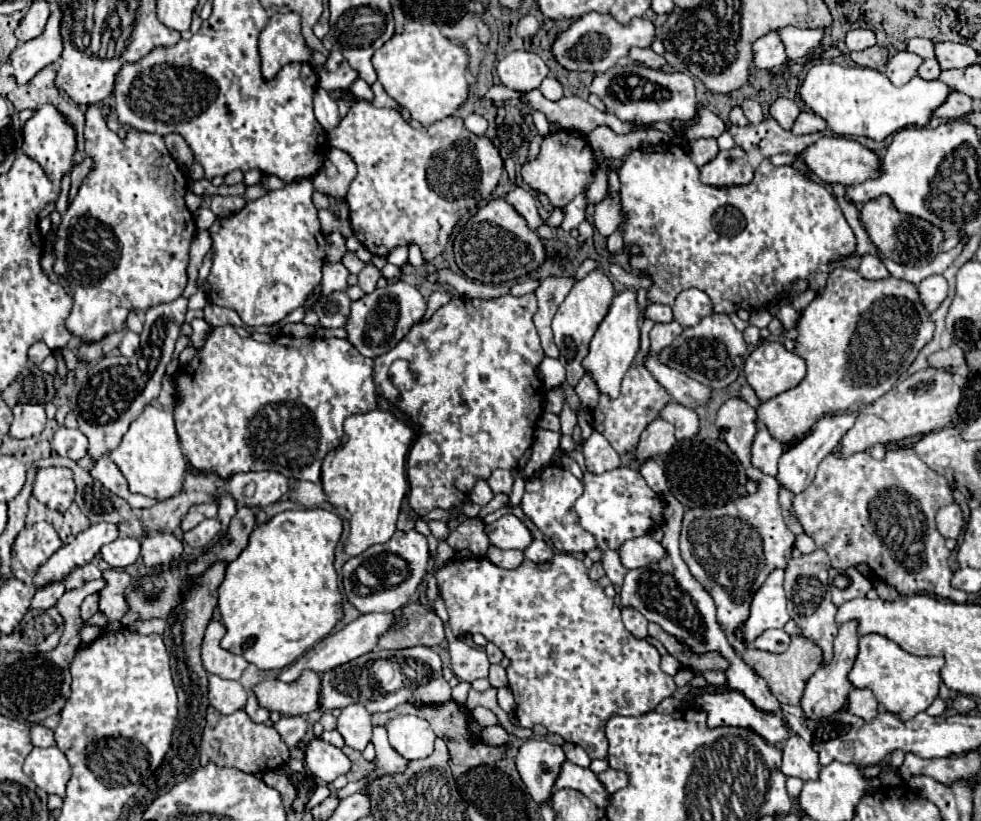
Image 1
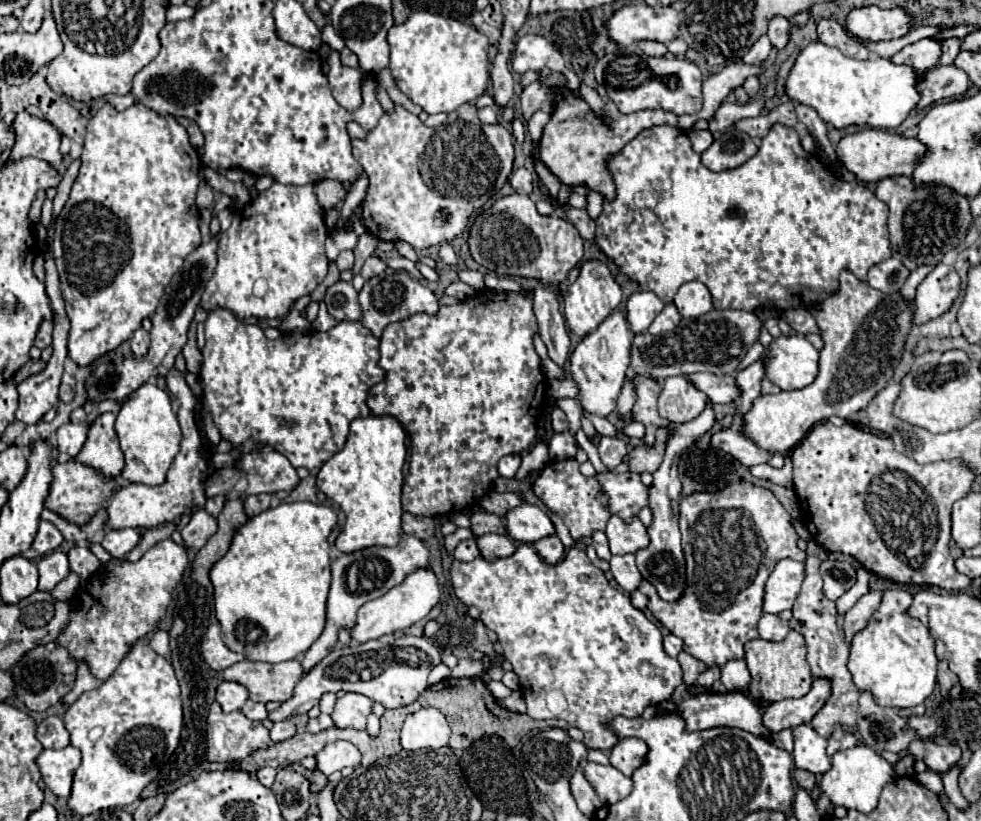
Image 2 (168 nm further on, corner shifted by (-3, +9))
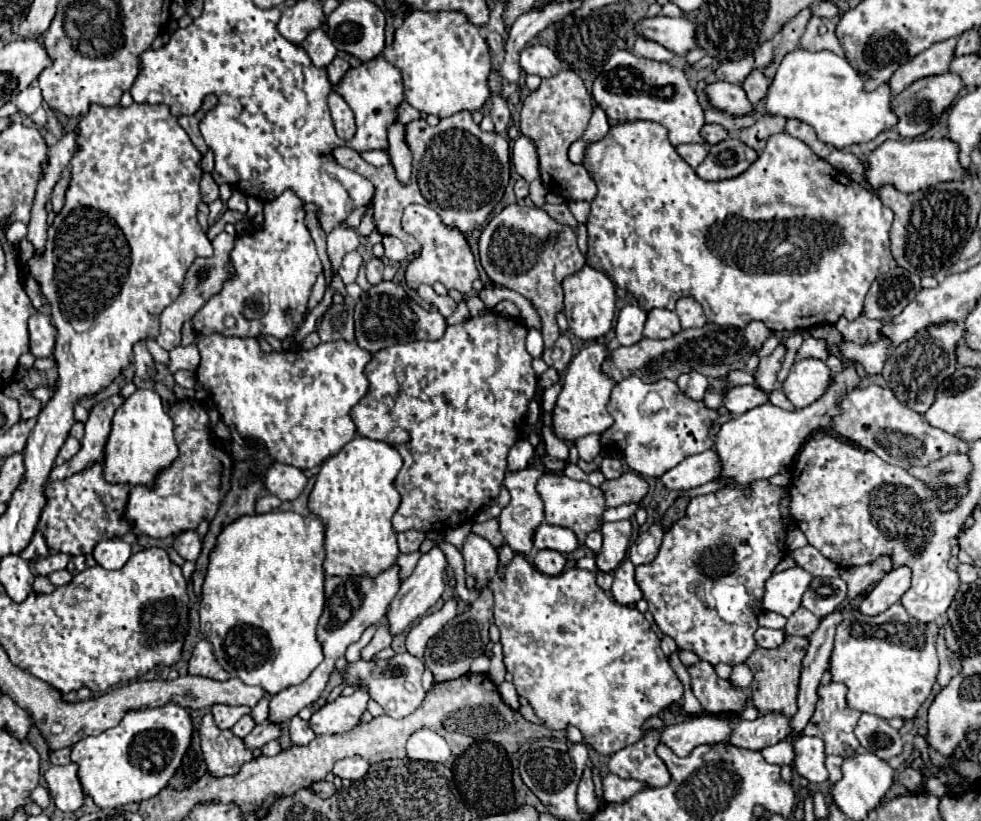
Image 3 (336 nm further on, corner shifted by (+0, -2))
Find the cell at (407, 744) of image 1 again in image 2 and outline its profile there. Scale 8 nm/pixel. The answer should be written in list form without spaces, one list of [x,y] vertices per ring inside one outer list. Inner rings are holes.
[[[422,707],[406,717],[400,729],[400,743],[406,751],[440,749],[448,745],[450,727],[446,717],[434,707]]]

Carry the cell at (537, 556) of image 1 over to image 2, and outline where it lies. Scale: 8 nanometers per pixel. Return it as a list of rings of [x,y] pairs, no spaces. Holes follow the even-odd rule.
[[[548,535],[544,539],[538,539],[536,543],[532,543],[532,547],[550,565],[556,565],[564,555],[564,545],[560,543],[560,539],[556,535]]]

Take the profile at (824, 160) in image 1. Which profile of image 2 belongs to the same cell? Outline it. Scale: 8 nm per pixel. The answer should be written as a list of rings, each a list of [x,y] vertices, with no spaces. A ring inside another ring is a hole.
[[[862,129],[856,133],[844,135],[836,145],[834,145],[838,161],[856,175],[856,179],[870,183],[870,181],[882,181],[884,177],[896,177],[896,175],[906,175],[914,171],[914,165],[924,153],[924,145],[914,139],[914,137],[902,137],[902,135],[892,135],[888,131],[880,129]]]

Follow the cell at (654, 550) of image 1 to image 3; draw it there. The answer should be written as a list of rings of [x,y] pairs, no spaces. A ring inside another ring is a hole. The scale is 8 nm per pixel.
[[[629,520],[607,522],[603,524],[601,534],[603,534],[603,548],[595,558],[597,570],[613,572],[619,566],[619,562],[625,558],[625,550],[631,536],[631,522]]]

